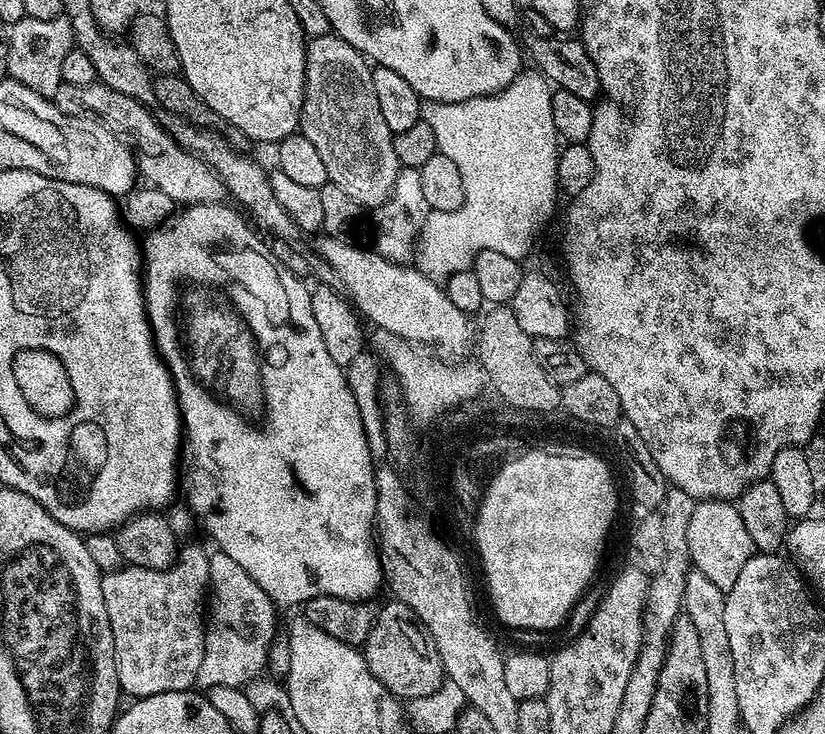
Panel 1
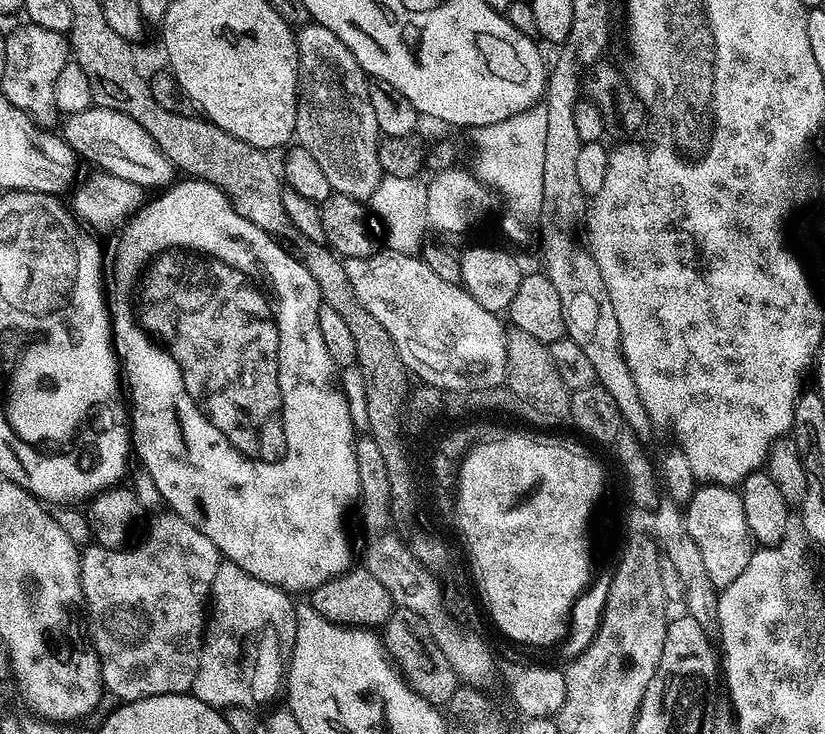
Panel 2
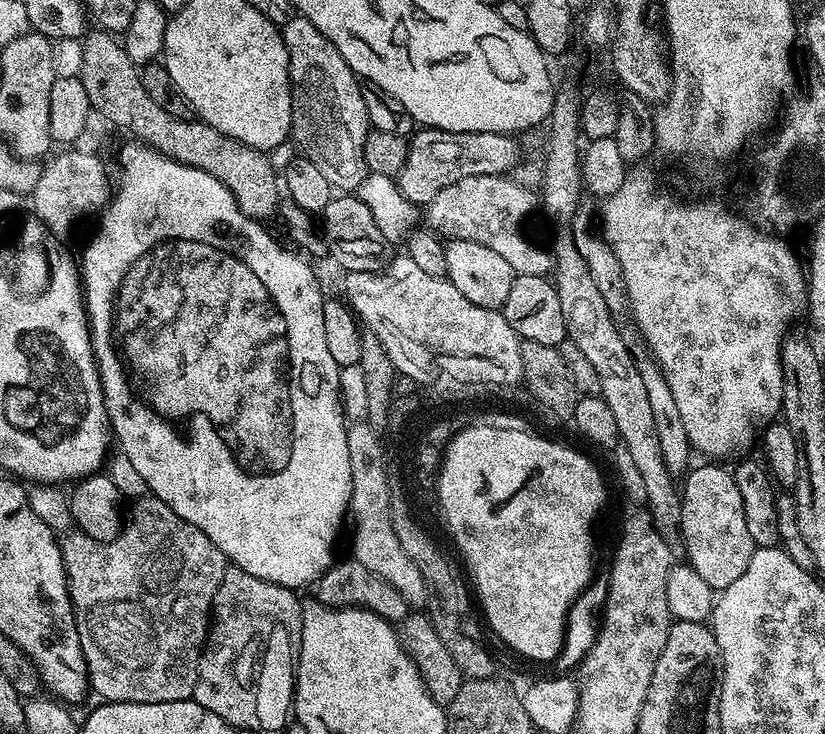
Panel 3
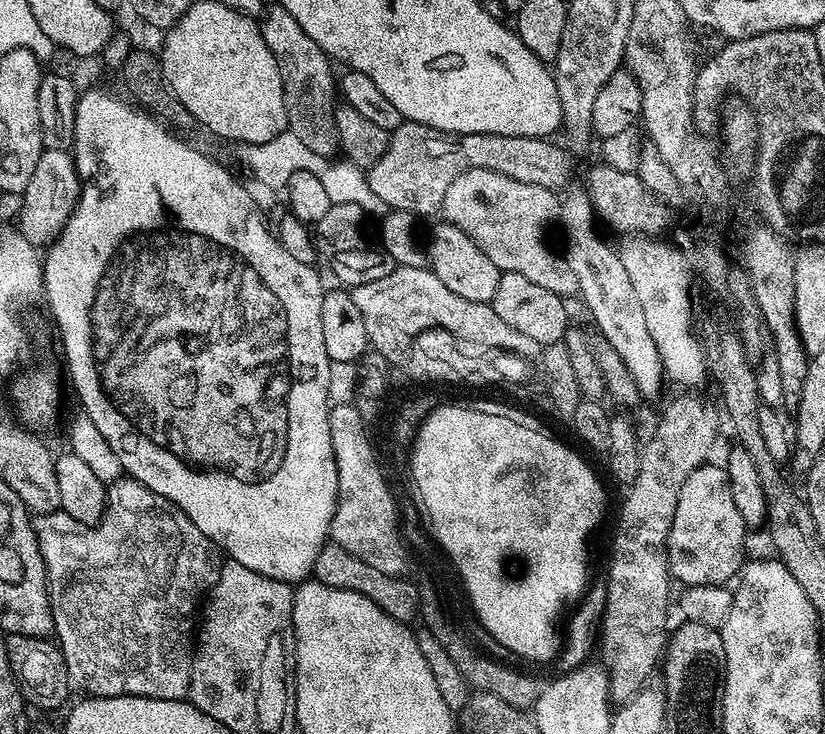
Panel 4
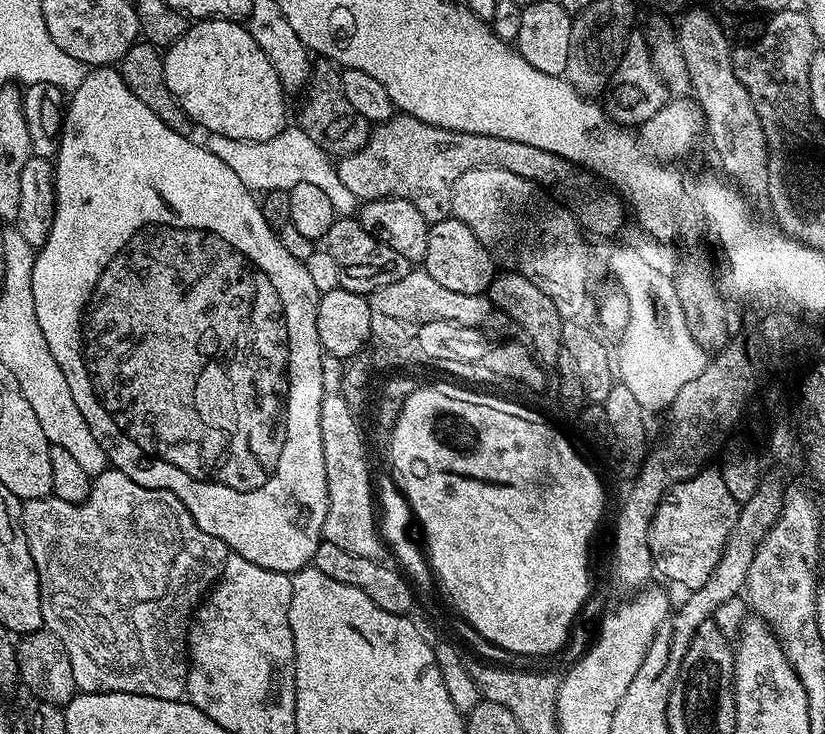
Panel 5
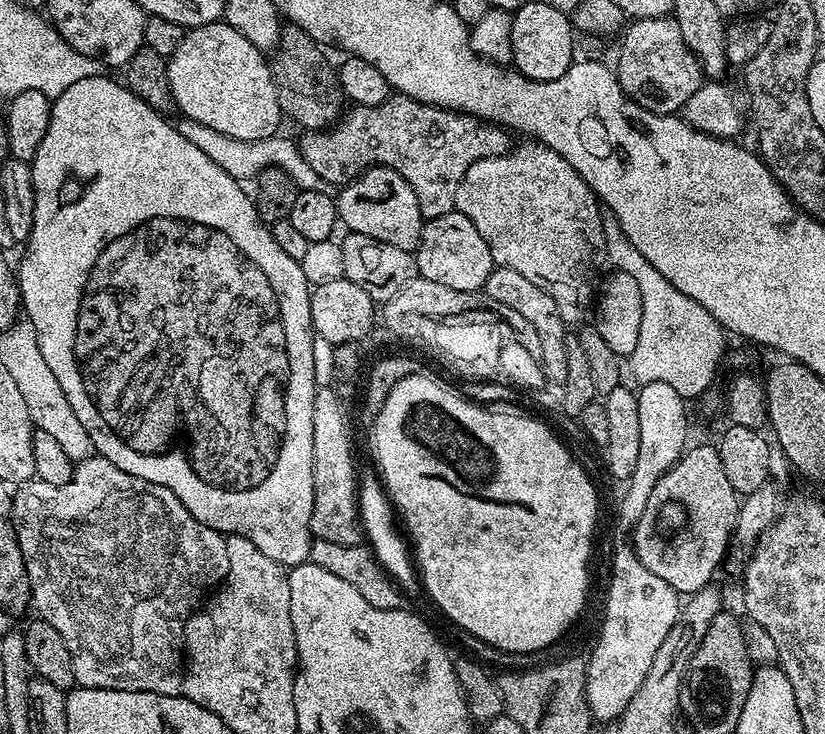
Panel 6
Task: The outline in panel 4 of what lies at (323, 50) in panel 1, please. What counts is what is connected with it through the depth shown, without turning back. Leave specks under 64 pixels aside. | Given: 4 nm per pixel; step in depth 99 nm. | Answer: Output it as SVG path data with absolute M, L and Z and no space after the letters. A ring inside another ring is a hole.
M279 2L267 5L260 33L262 38L266 38L266 46L270 46L270 54L274 54L282 74L288 115L287 131L298 134L298 138L302 138L302 142L310 146L314 154L335 157L338 152L334 119L338 107L338 80L335 75L332 77L333 61L324 53L322 46L318 46L318 42L314 42L314 38L310 38L310 34L306 34L306 30L302 30L302 26L298 26L290 14L286 14Z

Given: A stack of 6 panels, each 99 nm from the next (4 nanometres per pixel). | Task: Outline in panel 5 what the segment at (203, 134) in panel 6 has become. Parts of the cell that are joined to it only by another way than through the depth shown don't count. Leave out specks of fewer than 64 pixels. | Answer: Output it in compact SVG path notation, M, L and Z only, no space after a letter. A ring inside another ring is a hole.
M286 126L274 138L265 140L239 140L226 138L226 134L207 133L202 143L214 154L214 158L222 158L234 174L253 194L265 192L287 192L298 186L298 182L311 182L319 186L330 198L330 206L344 218L351 217L357 211L358 201L354 194L342 183L342 178L334 165L333 157L321 150L318 142L313 142L310 134L306 134L298 126Z

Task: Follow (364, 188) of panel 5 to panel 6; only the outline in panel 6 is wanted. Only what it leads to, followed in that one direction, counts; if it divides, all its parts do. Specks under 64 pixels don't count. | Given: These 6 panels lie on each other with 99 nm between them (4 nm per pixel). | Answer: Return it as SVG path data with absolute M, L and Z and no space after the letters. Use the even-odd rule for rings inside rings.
M399 94L393 95L379 106L349 107L335 126L318 132L305 131L301 136L304 137L299 137L298 143L302 158L310 162L314 174L318 174L328 185L343 185L356 179L368 168L389 168L402 174L402 178L410 182L410 190L414 190L420 213L425 220L433 220L445 212L446 206L455 205L456 187L462 182L466 170L474 166L474 162L495 156L507 156L510 151L509 133L500 125L490 124L486 120L468 115L467 112L451 112L448 108L423 104Z

